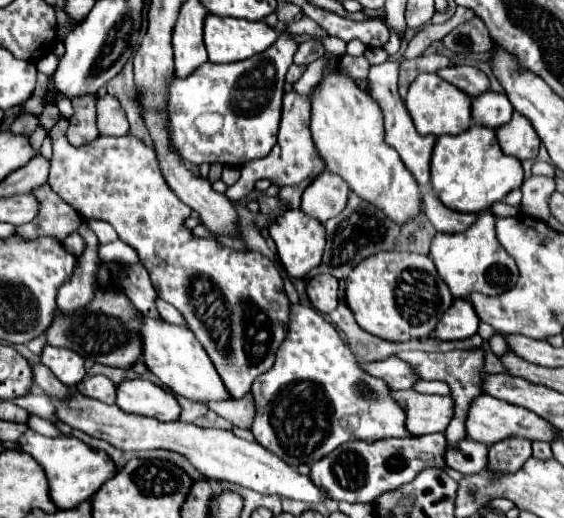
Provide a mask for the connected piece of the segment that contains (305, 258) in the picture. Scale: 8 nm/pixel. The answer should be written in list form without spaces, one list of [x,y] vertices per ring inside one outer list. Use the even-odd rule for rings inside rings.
[[[288,209],[286,213],[282,213],[270,227],[270,237],[276,243],[278,249],[278,257],[284,265],[284,269],[288,271],[288,275],[300,279],[304,277],[310,269],[320,265],[322,253],[324,253],[324,245],[326,245],[326,231],[324,225],[308,215],[304,215],[300,209]]]

